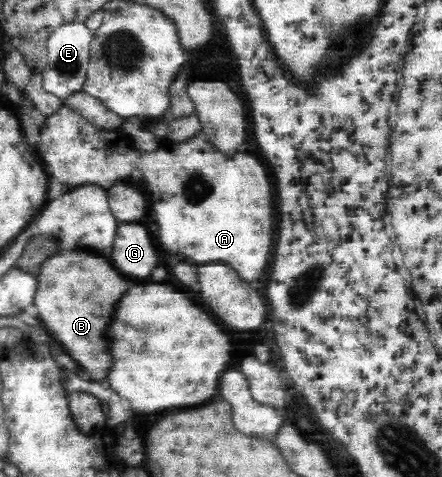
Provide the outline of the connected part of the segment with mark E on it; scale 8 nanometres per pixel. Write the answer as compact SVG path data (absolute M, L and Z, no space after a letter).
M85 22L63 23L51 31L46 40L46 51L48 54L47 68L42 70L42 86L60 99L82 90L83 80L87 67L89 66L90 44L94 31L90 30Z

